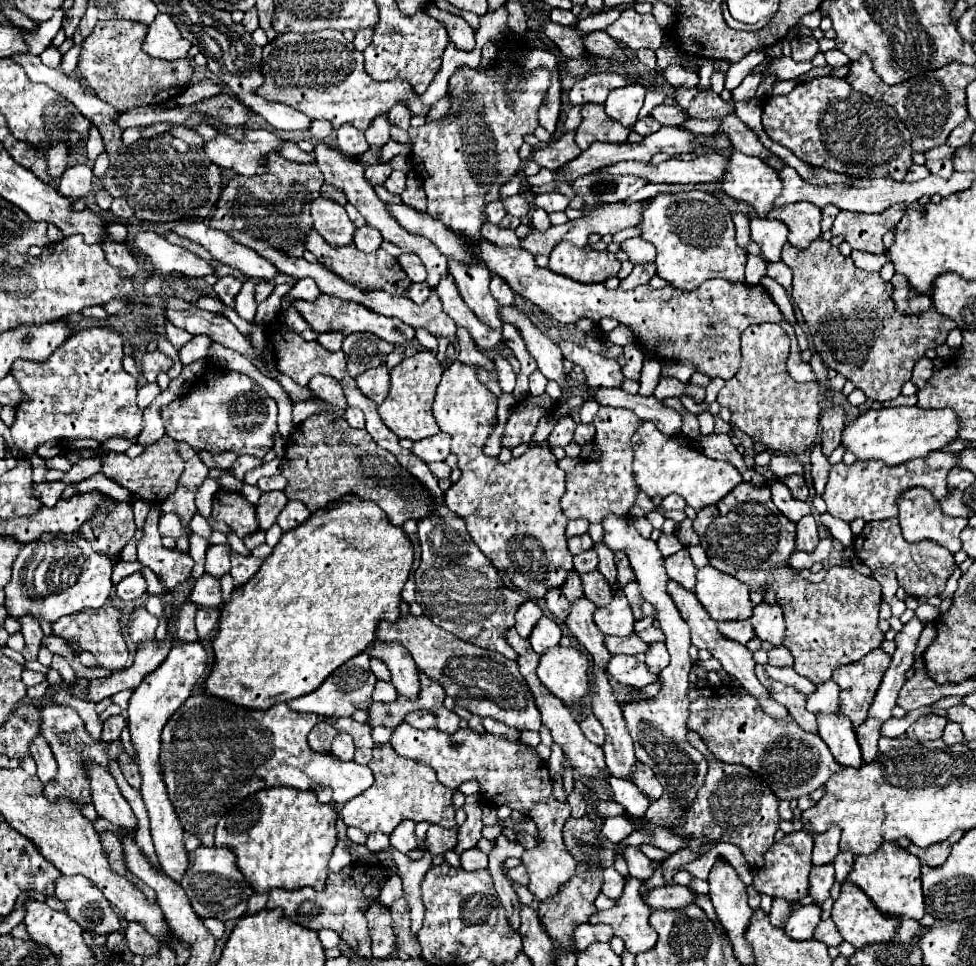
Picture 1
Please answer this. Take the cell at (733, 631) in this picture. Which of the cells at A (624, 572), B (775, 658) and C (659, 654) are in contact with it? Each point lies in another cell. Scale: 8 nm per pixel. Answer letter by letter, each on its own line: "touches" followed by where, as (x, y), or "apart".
A: apart
B: apart
C: apart

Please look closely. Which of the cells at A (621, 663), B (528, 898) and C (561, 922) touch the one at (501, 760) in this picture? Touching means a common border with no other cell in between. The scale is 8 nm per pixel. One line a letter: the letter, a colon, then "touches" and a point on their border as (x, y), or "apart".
A: apart
B: touches (532, 893)
C: touches (558, 891)

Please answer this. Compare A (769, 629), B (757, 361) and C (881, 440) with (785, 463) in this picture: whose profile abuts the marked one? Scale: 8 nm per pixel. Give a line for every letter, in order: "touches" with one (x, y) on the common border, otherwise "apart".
A: apart
B: touches (785, 453)
C: apart

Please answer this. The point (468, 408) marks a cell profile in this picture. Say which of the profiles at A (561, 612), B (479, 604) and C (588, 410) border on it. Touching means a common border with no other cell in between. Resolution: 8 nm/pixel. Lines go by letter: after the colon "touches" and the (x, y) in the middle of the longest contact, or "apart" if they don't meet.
A: touches (550, 588)
B: touches (476, 543)
C: apart

